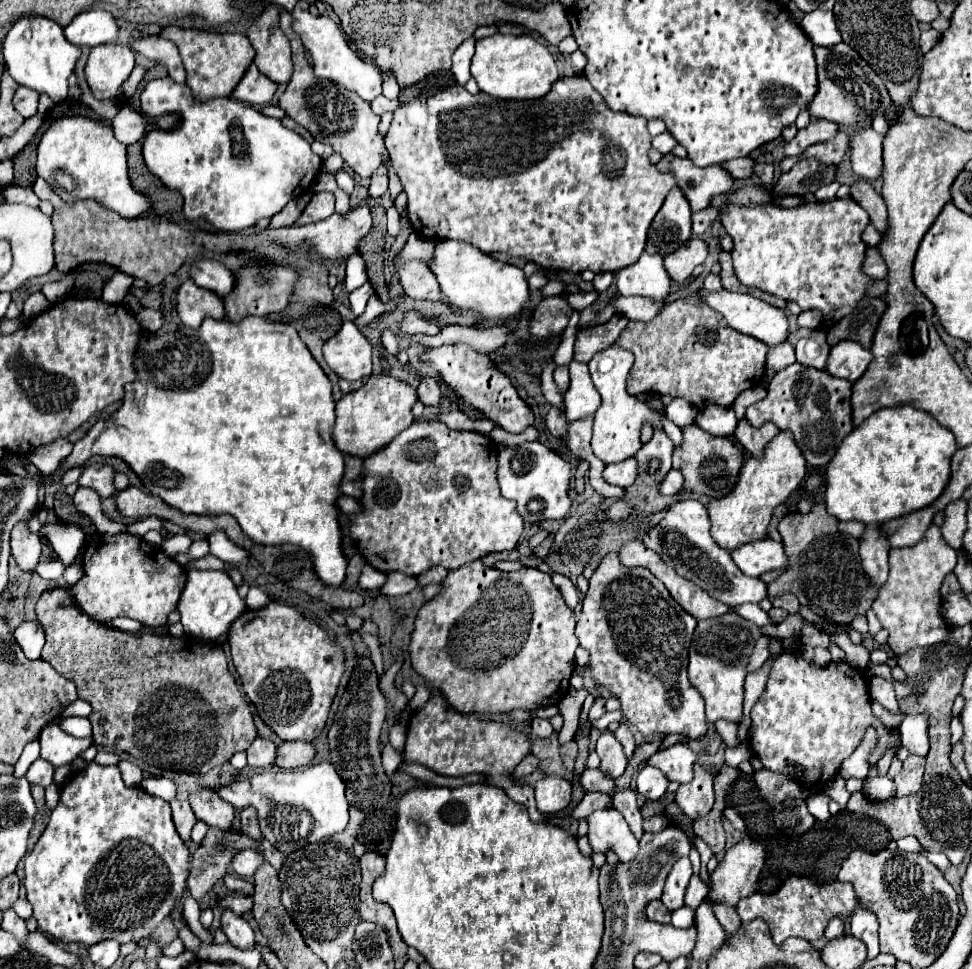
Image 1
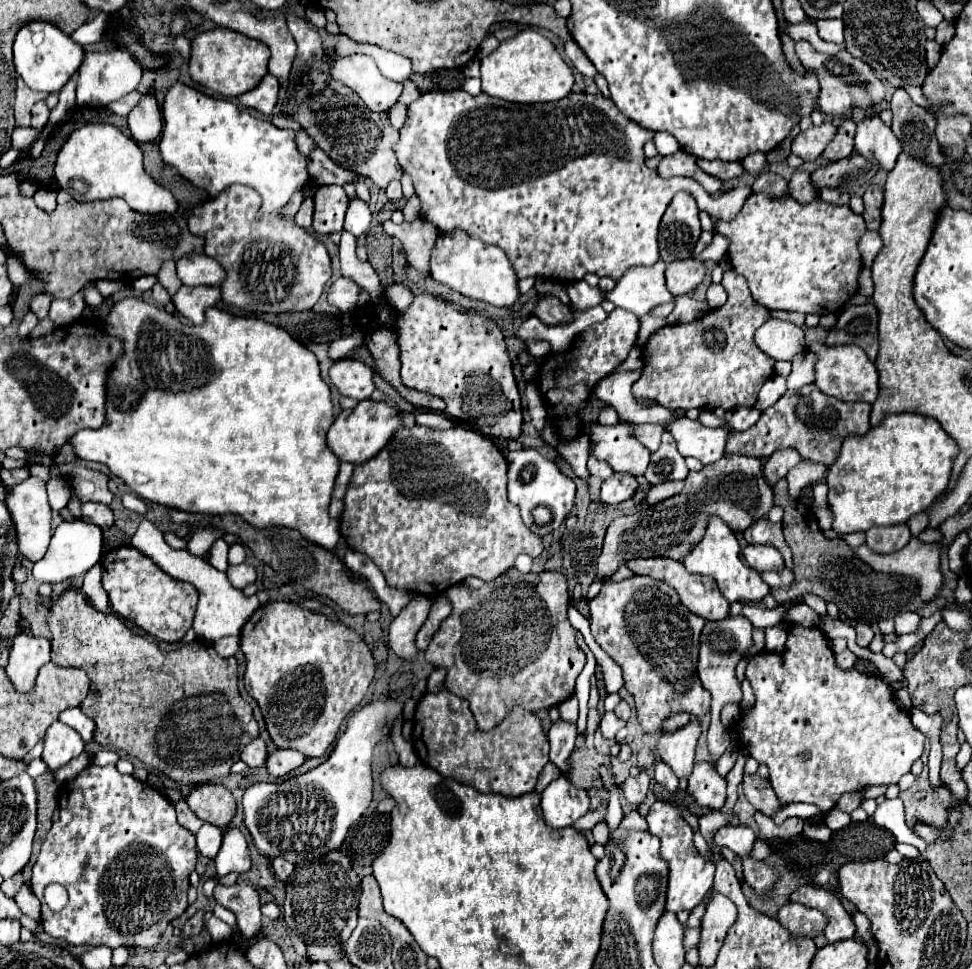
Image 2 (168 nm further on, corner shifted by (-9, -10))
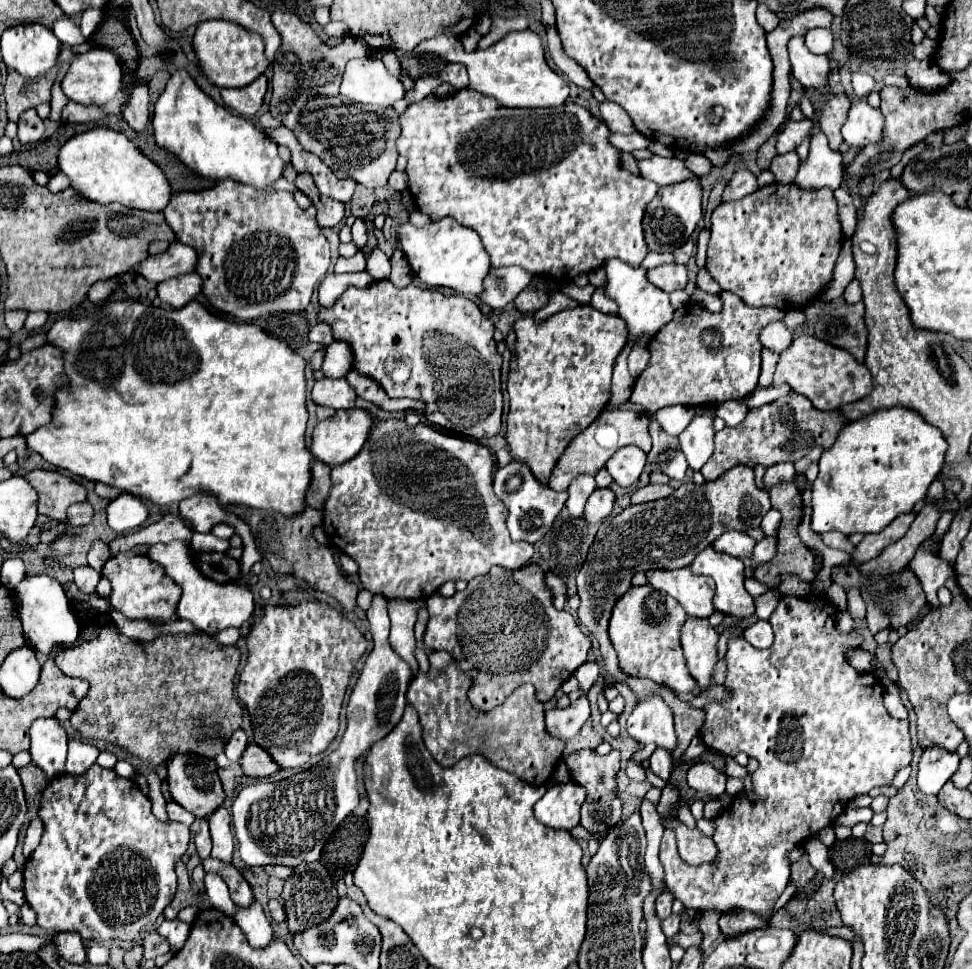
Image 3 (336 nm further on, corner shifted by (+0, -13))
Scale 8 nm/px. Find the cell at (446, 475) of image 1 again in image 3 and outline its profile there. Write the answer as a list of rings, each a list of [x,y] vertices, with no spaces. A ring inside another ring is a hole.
[[[404,419],[378,421],[372,427],[370,437],[368,437],[366,445],[362,447],[362,451],[352,461],[332,467],[332,489],[330,489],[330,495],[328,495],[326,505],[324,505],[322,527],[324,527],[330,543],[334,543],[338,549],[342,549],[348,557],[352,557],[358,563],[358,567],[360,567],[358,577],[360,577],[360,583],[364,585],[364,589],[372,591],[374,595],[384,595],[386,599],[416,599],[416,601],[428,599],[446,581],[456,581],[456,579],[472,581],[478,575],[488,575],[488,571],[494,565],[500,565],[500,567],[506,567],[506,569],[520,569],[532,557],[532,545],[526,543],[526,541],[512,541],[510,535],[508,535],[506,521],[504,521],[504,517],[506,517],[504,505],[492,489],[494,465],[496,463],[494,463],[492,451],[488,447],[472,441],[472,439],[444,435],[444,433],[438,433],[436,429],[432,429],[430,425],[424,425],[424,423],[410,427]]]

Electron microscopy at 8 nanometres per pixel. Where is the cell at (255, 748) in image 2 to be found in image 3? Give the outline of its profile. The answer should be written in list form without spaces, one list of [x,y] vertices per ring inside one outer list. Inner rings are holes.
[[[238,729],[238,731],[230,737],[230,741],[226,743],[226,751],[224,751],[224,753],[226,753],[226,757],[228,757],[232,763],[238,763],[246,747],[248,747],[248,737],[246,737],[246,733],[244,733],[242,729]]]

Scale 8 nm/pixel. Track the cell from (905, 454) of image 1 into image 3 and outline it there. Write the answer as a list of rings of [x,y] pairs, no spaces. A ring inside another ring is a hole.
[[[892,407],[848,423],[840,431],[836,443],[820,457],[820,473],[812,483],[812,529],[816,533],[840,531],[844,535],[882,531],[900,513],[910,513],[914,505],[926,497],[928,485],[938,477],[944,465],[946,449],[948,445],[940,429],[926,423],[918,413],[910,409]]]

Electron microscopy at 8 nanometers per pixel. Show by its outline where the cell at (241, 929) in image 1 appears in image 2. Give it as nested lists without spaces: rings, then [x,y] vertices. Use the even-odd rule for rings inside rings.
[[[217,884],[215,900],[237,914],[237,928],[243,940],[253,938],[261,930],[261,898],[251,884]]]

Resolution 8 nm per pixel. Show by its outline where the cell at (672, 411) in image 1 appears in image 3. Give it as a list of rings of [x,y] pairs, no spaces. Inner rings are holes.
[[[730,401],[724,407],[720,407],[720,417],[724,419],[726,427],[736,427],[740,425],[748,415],[748,405],[744,401]]]

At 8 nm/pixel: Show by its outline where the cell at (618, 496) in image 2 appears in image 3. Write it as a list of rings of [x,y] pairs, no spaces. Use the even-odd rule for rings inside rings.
[[[598,487],[586,501],[586,511],[584,511],[586,521],[598,523],[604,517],[608,517],[608,513],[614,507],[614,501],[616,501],[616,495],[614,495],[614,491],[610,487],[606,487],[606,489]]]

